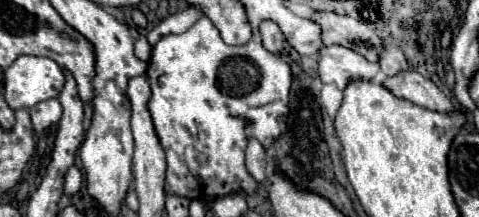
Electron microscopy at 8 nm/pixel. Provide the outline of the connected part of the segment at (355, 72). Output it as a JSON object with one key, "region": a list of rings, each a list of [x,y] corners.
{"region":[[[322,46],[320,52],[318,52],[318,74],[320,74],[320,78],[322,78],[324,84],[334,84],[340,90],[344,90],[346,84],[352,78],[372,80],[378,74],[378,64],[366,62],[366,58],[362,58],[360,54],[356,54],[350,48],[344,48],[344,46]]]}

